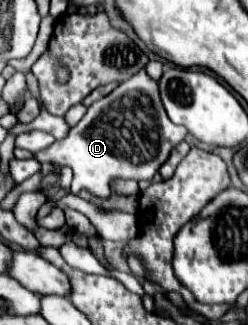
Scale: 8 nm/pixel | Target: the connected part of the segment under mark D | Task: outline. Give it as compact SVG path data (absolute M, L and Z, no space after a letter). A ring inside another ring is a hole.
M145 69L123 81L117 89L113 89L107 97L95 101L85 117L67 133L65 139L55 141L53 145L41 149L35 153L37 161L41 163L59 163L67 165L73 169L73 183L71 183L71 193L79 193L81 189L89 189L91 193L99 197L107 197L107 185L111 179L133 179L133 181L151 181L159 167L169 159L169 153L173 147L177 147L189 131L185 127L179 127L169 121L161 99L159 99L159 89L157 81L147 75Z

